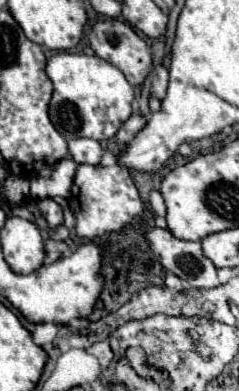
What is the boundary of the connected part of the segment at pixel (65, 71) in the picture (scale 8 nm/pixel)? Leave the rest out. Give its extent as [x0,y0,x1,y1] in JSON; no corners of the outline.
[46,53,134,141]

